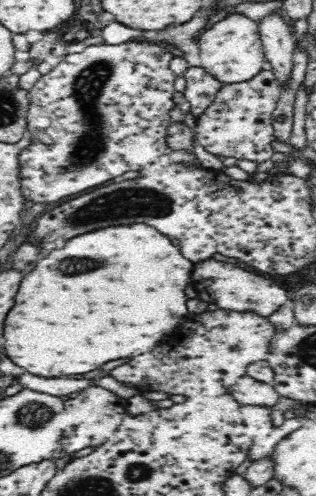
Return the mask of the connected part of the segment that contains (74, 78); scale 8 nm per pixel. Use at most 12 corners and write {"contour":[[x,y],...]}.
{"contour":[[172,44],[66,55],[29,89],[24,201],[170,149]]}

